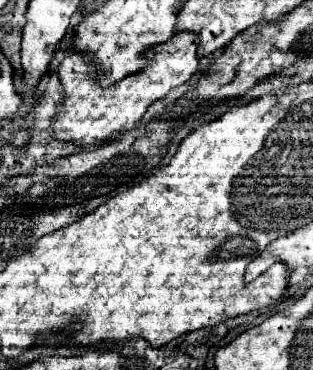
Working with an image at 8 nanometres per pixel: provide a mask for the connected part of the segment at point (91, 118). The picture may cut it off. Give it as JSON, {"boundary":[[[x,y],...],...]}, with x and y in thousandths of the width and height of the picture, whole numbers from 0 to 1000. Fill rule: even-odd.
{"boundary":[[[572,89],[565,100],[540,105],[534,116],[502,127],[502,143],[470,165],[470,181],[361,224],[355,235],[316,235],[310,203],[278,176],[278,165],[252,149],[220,138],[182,192],[208,273],[182,311],[169,316],[169,370],[182,381],[220,381],[252,397],[316,392],[348,376],[374,376],[374,365],[425,349],[470,289],[527,262],[527,251],[565,230],[585,230],[610,214],[629,192],[629,100],[604,89]]]}

